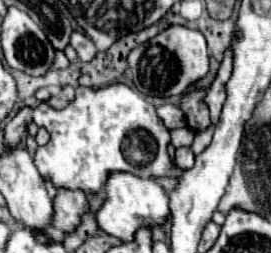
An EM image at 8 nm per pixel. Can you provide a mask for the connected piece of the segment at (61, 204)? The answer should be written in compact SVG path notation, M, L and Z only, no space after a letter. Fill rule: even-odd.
M58 188L52 204L54 204L52 226L58 228L60 232L72 232L80 224L80 216L88 206L86 194L82 190L68 188Z

